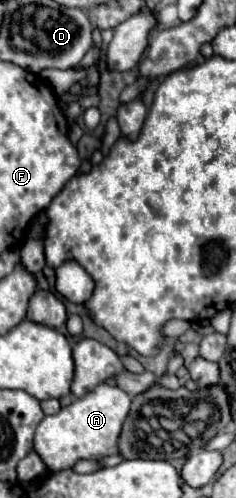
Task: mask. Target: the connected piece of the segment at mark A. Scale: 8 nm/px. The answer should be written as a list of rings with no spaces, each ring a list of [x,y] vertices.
[[[101,383],[89,395],[63,407],[57,415],[45,417],[35,431],[35,451],[49,471],[57,473],[75,467],[81,459],[103,459],[117,455],[117,439],[125,417],[129,415],[131,397],[115,385]]]

